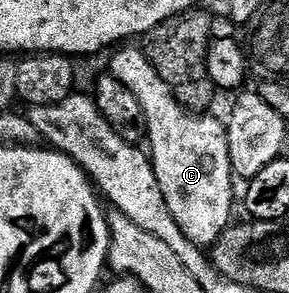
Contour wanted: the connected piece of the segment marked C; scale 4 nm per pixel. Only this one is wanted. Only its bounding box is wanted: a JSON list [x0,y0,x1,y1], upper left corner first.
[109,46,236,249]

